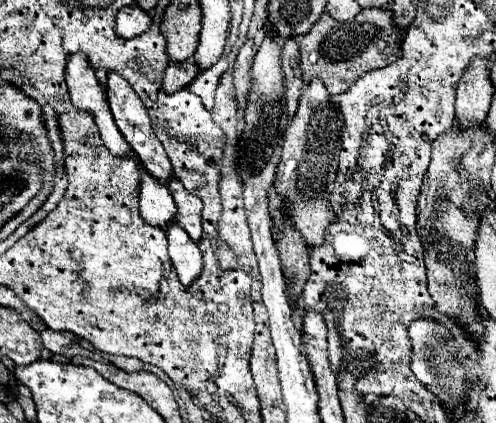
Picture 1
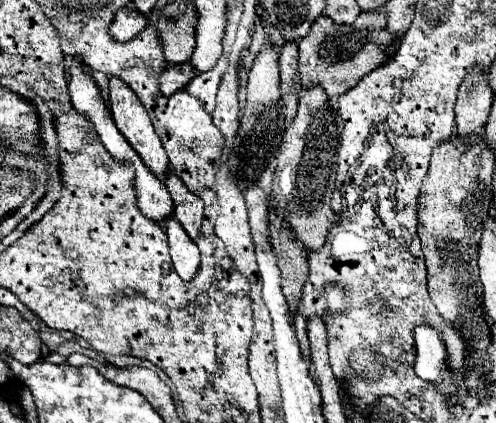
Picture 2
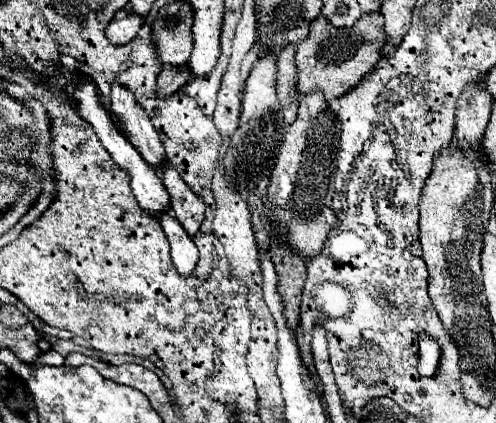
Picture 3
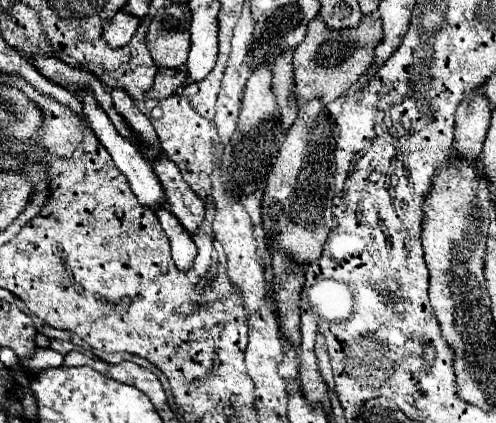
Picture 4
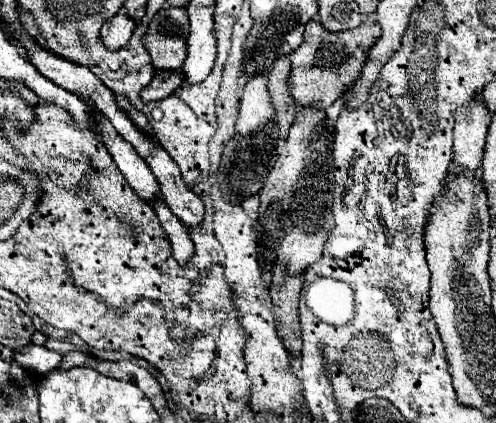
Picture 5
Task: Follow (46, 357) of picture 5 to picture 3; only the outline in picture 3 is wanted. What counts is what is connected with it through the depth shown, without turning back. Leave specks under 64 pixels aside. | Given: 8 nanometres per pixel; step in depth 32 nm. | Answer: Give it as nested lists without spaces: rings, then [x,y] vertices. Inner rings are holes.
[[[48,350],[44,354],[40,354],[40,358],[34,364],[52,364],[52,366],[62,366],[64,364],[64,356],[60,356],[56,350]]]

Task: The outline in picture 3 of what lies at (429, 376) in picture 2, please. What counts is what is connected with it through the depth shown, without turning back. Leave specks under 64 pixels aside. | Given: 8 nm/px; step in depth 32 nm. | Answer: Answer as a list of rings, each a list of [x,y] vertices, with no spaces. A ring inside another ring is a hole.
[[[418,332],[418,348],[420,348],[418,372],[422,376],[436,376],[438,360],[442,356],[438,340],[434,340],[434,336],[430,336],[428,332]]]

